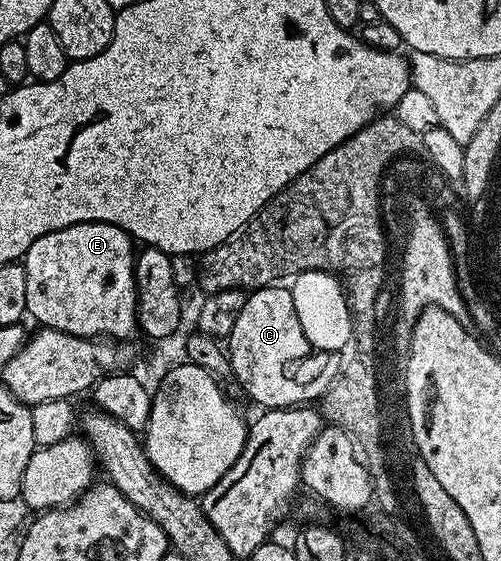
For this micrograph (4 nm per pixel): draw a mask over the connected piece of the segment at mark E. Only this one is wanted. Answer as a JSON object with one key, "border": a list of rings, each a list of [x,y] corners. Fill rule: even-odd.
{"border":[[[82,221],[41,235],[21,261],[25,267],[25,303],[30,320],[78,337],[134,338],[139,329],[136,256],[136,242],[113,223]]]}

